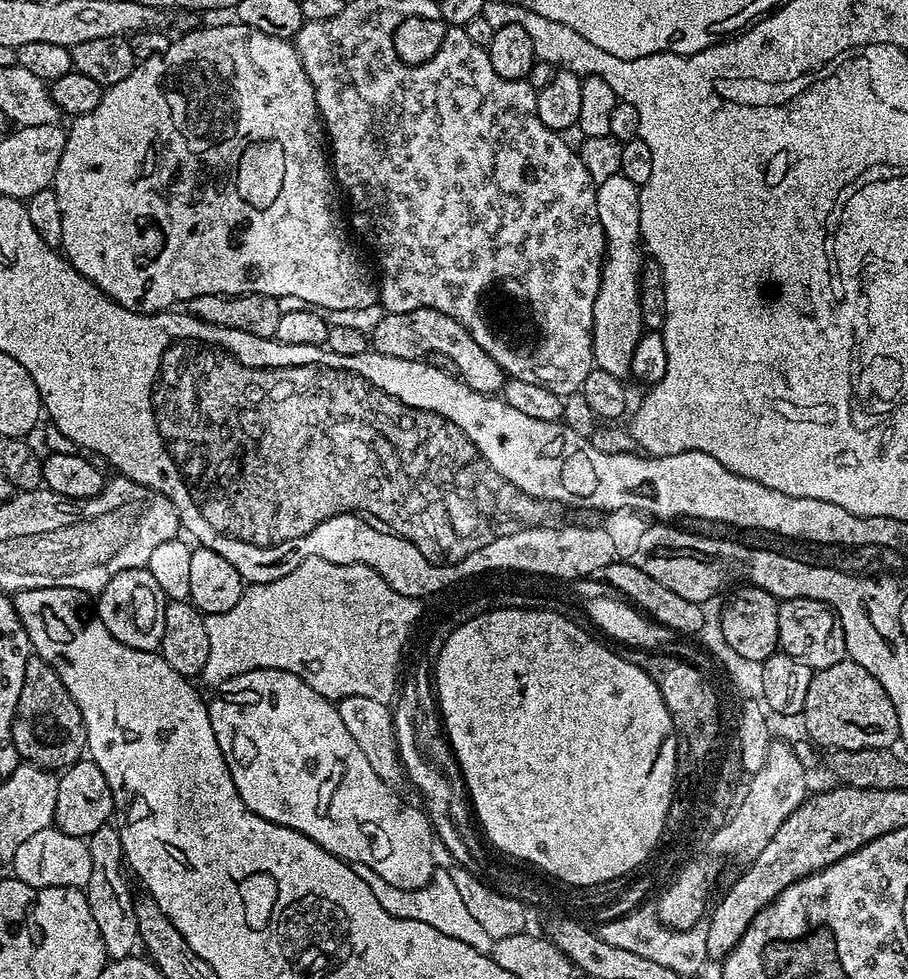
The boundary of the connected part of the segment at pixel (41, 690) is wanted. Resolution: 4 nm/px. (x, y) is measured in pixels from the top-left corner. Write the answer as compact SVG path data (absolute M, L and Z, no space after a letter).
M35 654L29 655L26 662L22 694L18 694L18 706L12 719L12 737L21 761L49 770L71 768L88 747L84 719L74 698L70 698L70 690L62 686L62 678L58 678L54 666Z

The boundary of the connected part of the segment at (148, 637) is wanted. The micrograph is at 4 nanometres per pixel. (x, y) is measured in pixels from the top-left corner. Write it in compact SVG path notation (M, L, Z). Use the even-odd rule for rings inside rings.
M147 568L122 570L118 574L114 574L114 578L110 578L110 582L106 582L106 586L98 594L97 600L100 601L94 604L94 611L106 626L106 630L110 630L110 634L114 638L118 638L118 642L147 652L155 652L159 649L162 630L164 629L166 597L162 586L158 586L158 582L154 582L154 574L150 574Z

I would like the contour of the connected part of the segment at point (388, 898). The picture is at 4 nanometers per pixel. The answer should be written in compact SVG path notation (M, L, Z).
M357 867L356 873L370 890L374 890L374 898L378 898L378 903L382 905L382 910L386 910L394 918L410 918L410 922L426 922L426 926L434 926L434 930L442 930L453 940L466 942L468 948L473 948L477 954L488 954L492 948L493 940L477 920L470 915L457 887L454 886L453 879L450 878L448 870L437 870L433 872L430 882L421 888L415 888L413 892L406 892L398 886L390 886L386 878L378 878L374 870Z

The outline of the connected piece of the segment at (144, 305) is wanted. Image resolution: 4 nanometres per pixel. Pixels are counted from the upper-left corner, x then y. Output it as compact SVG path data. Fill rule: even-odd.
M239 22L232 24L216 24L213 28L203 28L197 26L185 31L184 36L180 36L161 56L152 56L149 60L141 59L136 68L122 82L109 84L104 88L102 98L90 114L82 114L71 121L72 128L67 129L68 141L66 150L62 154L62 162L58 162L54 187L58 194L58 207L62 209L62 242L60 248L63 255L78 270L78 274L85 276L90 282L94 282L96 288L100 288L114 302L126 306L126 310L151 314L154 312L166 312L177 307L176 304L187 302L198 298L202 294L218 294L219 296L241 296L242 294L266 294L277 298L289 296L292 302L299 302L304 306L311 306L317 310L366 310L366 306L374 306L378 303L378 284L374 279L374 272L364 265L362 257L356 253L356 248L352 245L353 237L350 235L349 225L346 223L346 216L340 213L340 204L336 201L338 197L338 185L335 176L332 175L330 167L330 152L326 147L326 133L324 123L320 120L320 111L314 98L314 86L302 66L302 58L298 58L296 45L292 40L282 38L270 38L270 34L261 34L258 30L250 30L250 26Z

